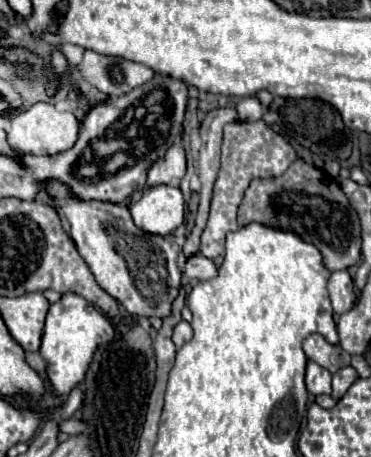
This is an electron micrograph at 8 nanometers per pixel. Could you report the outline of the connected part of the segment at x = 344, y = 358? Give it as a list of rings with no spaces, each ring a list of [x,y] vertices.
[[[314,333],[314,335],[310,335],[310,337],[304,339],[304,353],[308,355],[308,359],[312,359],[318,365],[322,365],[330,373],[336,373],[340,367],[350,365],[350,355],[344,353],[340,349],[340,345],[328,343],[318,333]]]

